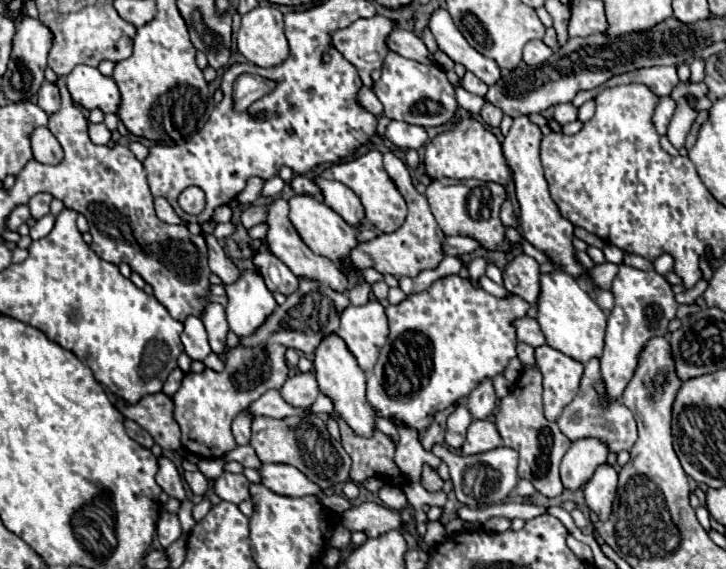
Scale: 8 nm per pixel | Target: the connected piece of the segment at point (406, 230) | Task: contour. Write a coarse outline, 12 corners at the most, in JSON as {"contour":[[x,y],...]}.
{"contour":[[383,155],[407,201],[399,231],[377,235],[349,263],[393,277],[415,277],[443,259],[443,231],[407,167]]}

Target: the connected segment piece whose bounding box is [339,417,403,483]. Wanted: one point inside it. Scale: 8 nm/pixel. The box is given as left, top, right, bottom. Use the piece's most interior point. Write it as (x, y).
(375, 455)

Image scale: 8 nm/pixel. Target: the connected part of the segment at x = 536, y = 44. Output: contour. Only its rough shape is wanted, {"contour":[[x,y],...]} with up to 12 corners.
{"contour":[[529,41],[523,49],[527,65],[543,63],[553,51],[543,41]]}

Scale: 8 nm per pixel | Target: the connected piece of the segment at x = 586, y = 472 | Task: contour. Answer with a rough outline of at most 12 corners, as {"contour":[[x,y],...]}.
{"contour":[[601,439],[575,441],[561,461],[561,481],[575,491],[607,461]]}

